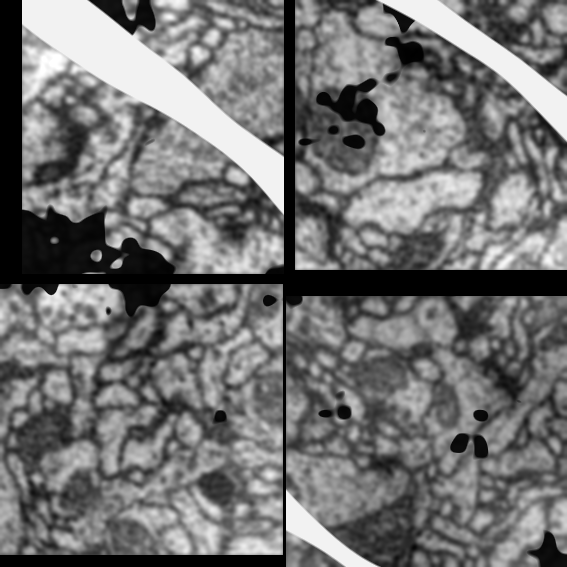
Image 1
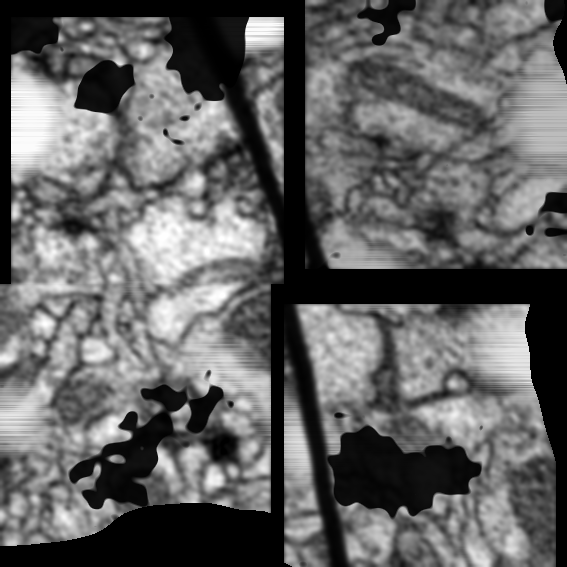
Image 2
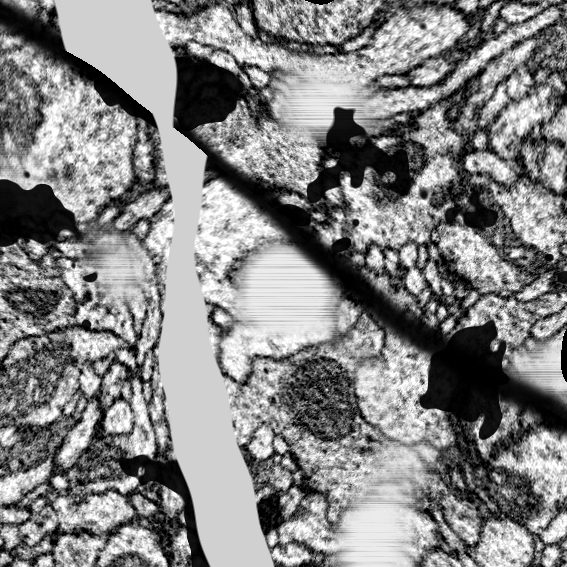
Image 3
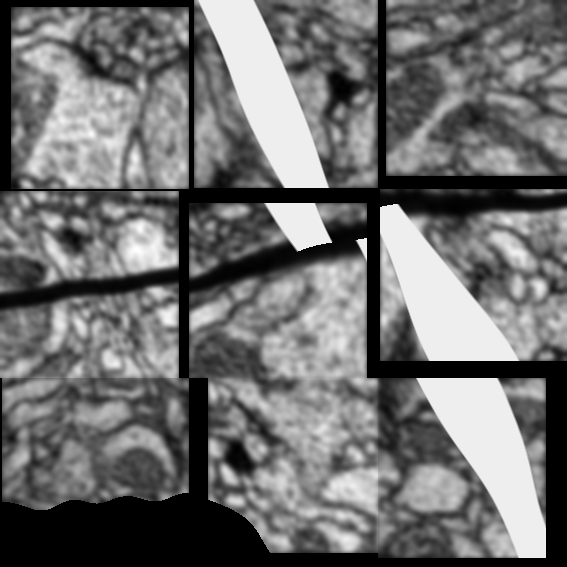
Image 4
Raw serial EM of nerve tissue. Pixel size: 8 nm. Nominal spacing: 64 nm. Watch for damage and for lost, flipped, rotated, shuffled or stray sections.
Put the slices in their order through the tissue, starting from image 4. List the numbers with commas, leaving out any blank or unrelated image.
4, 3, 2, 1

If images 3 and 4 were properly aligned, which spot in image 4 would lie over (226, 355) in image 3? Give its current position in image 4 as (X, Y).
(149, 329)

